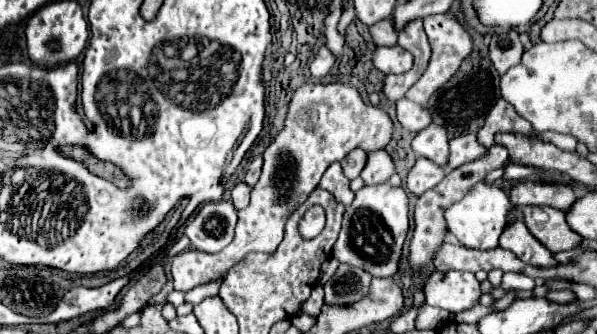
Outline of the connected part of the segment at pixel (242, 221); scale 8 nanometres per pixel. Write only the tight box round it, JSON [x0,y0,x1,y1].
[174,82,392,292]

